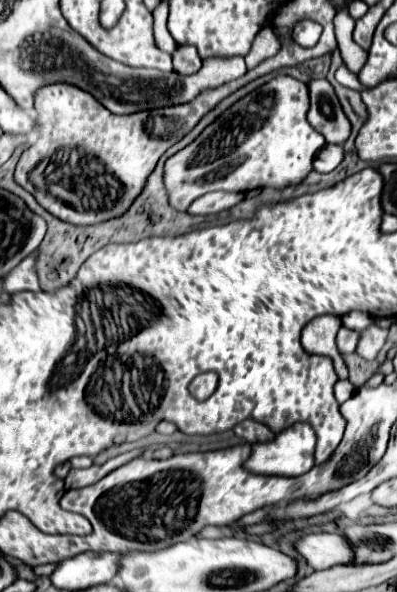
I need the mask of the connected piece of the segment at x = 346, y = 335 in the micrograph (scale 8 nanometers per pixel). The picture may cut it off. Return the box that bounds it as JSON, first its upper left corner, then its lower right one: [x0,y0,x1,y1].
[337,327,359,355]

